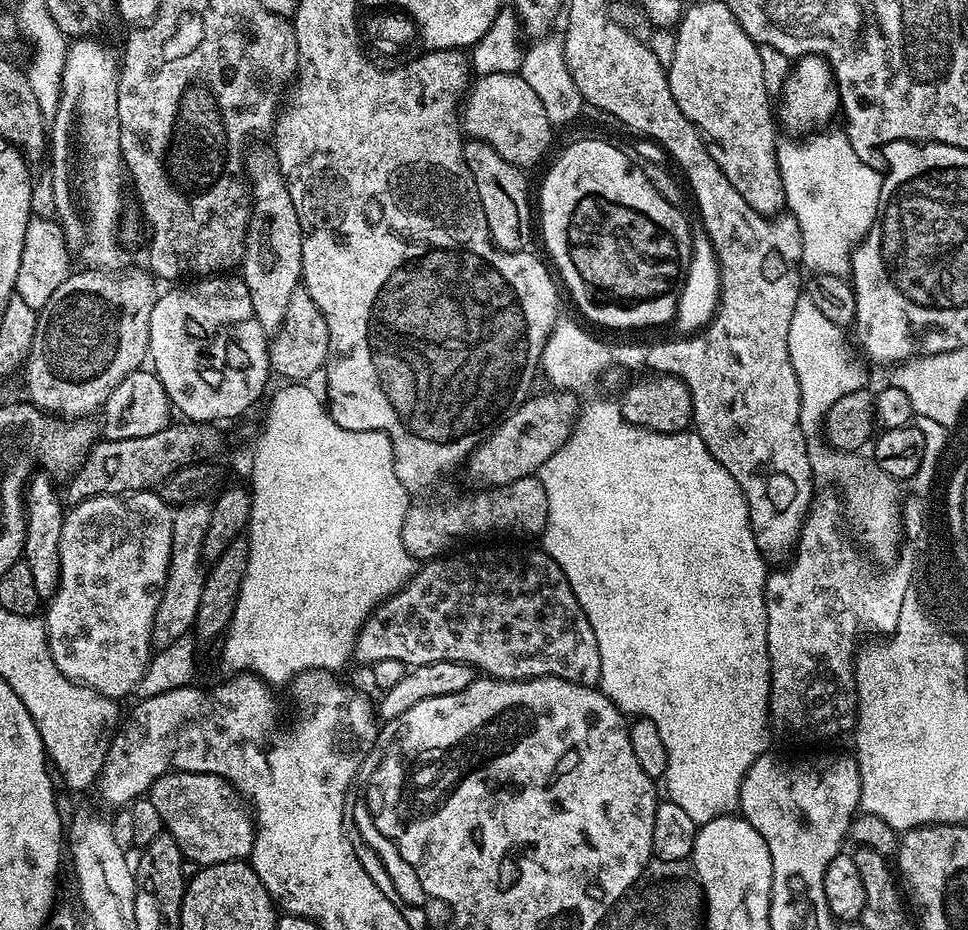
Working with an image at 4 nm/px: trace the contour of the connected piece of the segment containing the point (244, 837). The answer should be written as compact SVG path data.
M168 770L153 782L149 792L147 789L146 798L154 802L165 829L174 842L178 842L184 859L207 866L231 860L247 861L251 857L256 826L249 805L221 776Z

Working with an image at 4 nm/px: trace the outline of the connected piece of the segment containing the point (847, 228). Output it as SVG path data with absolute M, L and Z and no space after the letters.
M820 130L815 134L805 135L803 138L790 138L794 140L781 139L776 146L776 161L780 167L782 174L782 186L784 187L784 202L787 211L796 217L800 233L802 234L802 261L805 269L811 270L813 273L821 272L822 274L834 274L835 276L847 277L850 272L850 261L852 259L852 249L867 237L870 226L874 222L874 218L878 214L878 198L882 194L882 182L884 181L881 169L879 167L871 168L866 166L866 162L862 162L862 158L858 158L858 154L854 154L854 146L850 146L848 136L842 130L836 132L824 132L828 130Z

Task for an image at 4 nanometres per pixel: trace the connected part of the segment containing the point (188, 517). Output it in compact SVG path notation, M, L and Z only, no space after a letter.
M189 502L181 504L172 513L172 549L170 550L170 566L166 586L162 590L162 598L158 602L158 610L154 614L152 627L152 643L157 649L170 646L178 638L189 635L196 623L198 602L202 602L202 590L206 575L204 559L204 543L206 530L210 530L211 503Z

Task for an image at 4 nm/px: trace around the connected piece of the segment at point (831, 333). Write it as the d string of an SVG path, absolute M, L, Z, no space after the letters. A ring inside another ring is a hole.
M806 294L800 295L790 318L788 349L794 374L798 378L800 391L800 425L804 435L809 438L819 437L825 414L842 398L854 390L865 387L866 381L860 377L860 368L852 361L848 348L844 345L845 329L838 327L830 318L825 318L814 302Z

